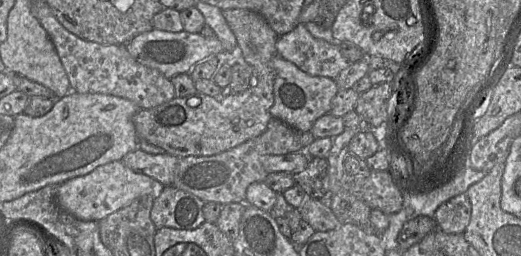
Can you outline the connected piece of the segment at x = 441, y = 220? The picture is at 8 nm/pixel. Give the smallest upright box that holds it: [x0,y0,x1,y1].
[433,192,471,234]

